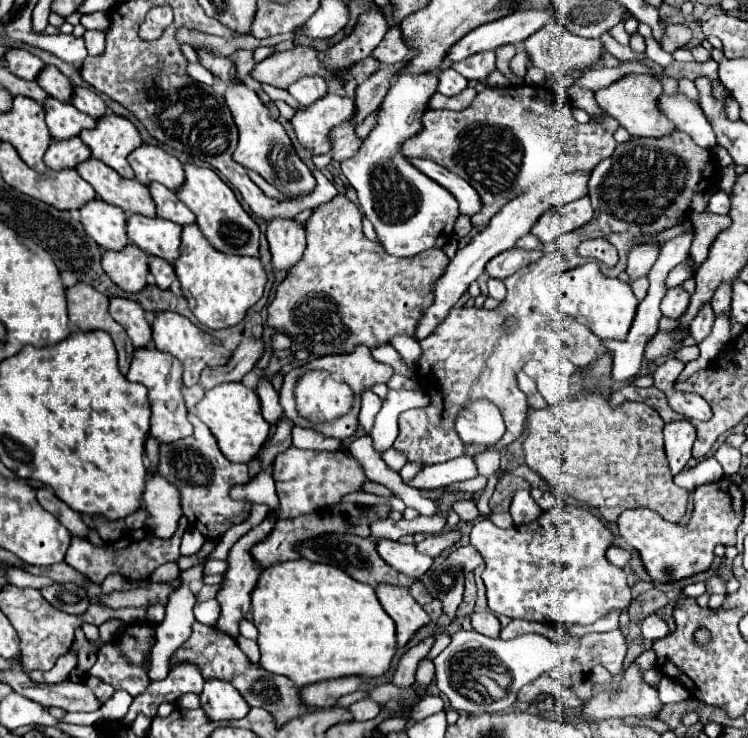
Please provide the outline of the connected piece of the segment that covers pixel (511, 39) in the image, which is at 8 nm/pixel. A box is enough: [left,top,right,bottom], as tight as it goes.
[442,8,554,68]

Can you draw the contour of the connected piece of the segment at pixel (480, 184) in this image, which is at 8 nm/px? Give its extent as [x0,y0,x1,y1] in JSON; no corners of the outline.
[402,86,620,226]

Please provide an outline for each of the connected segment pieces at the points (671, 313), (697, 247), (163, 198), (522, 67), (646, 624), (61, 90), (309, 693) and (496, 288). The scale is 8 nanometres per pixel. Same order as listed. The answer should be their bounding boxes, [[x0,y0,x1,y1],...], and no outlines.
[[660,286,690,318],[690,210,732,268],[148,182,194,226],[510,50,528,78],[640,614,670,640],[36,64,72,102],[300,676,364,708],[488,278,506,300]]

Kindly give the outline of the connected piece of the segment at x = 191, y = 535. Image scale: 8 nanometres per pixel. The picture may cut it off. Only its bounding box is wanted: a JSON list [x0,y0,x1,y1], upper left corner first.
[180,528,204,556]

